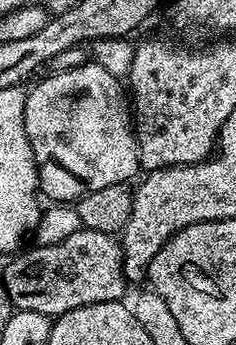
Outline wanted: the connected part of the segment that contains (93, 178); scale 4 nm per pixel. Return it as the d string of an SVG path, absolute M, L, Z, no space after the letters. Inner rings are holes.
M88 61L55 76L42 78L37 84L39 85L34 90L31 89L28 92L23 127L29 137L31 152L34 153L35 167L38 169L39 188L44 198L49 197L51 199L49 201L53 203L74 203L85 193L93 192L96 189L105 189L108 185L130 182L136 173L136 177L138 176L141 169L139 166L139 147L136 145L131 107L124 86L122 89L122 82L117 77L111 75L105 67L96 61Z

